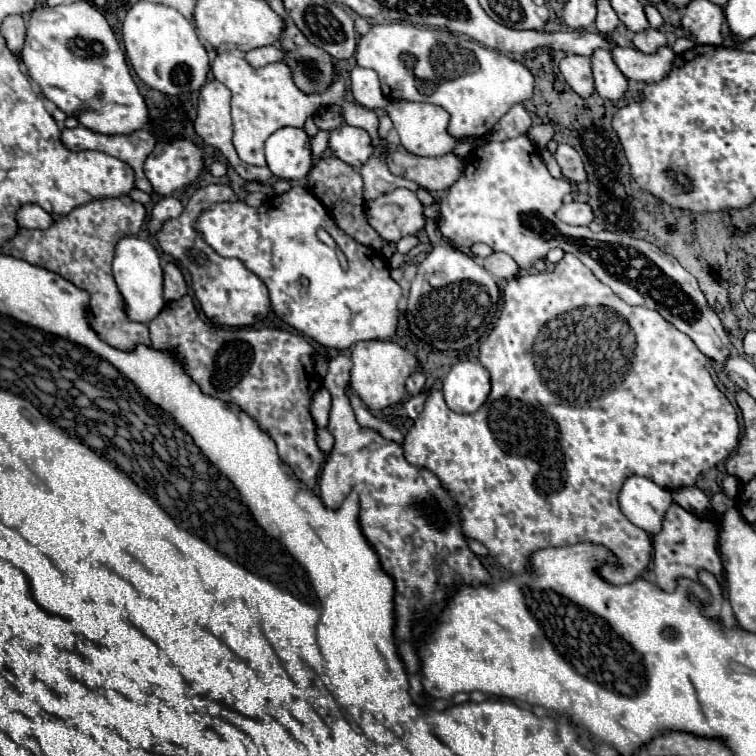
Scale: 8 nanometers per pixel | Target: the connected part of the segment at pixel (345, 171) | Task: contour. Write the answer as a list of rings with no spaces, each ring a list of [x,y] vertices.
[[[337,156],[321,158],[309,170],[307,182],[309,182],[309,190],[313,192],[313,196],[319,198],[321,204],[331,212],[339,230],[343,230],[355,242],[359,242],[363,246],[373,246],[375,250],[381,250],[383,246],[389,244],[367,222],[367,214],[365,214],[367,210],[365,210],[365,198],[363,198],[363,178],[355,168],[351,168],[349,164],[345,164]]]

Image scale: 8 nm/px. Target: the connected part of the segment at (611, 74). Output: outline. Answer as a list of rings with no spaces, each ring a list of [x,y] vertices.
[[[597,48],[589,58],[591,58],[591,68],[593,68],[593,78],[595,78],[595,90],[599,92],[599,96],[609,98],[609,100],[623,98],[627,90],[627,78],[615,66],[611,52]]]

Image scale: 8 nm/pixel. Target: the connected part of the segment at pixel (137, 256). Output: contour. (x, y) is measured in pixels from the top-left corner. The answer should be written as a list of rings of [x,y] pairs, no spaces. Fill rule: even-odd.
[[[123,236],[119,244],[115,246],[115,258],[113,258],[113,276],[115,282],[127,302],[127,316],[135,322],[151,322],[165,306],[163,300],[163,270],[161,270],[161,258],[157,248],[139,236]]]

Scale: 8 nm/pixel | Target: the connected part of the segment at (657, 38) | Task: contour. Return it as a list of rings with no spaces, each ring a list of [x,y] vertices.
[[[649,28],[647,32],[639,32],[633,36],[635,48],[639,48],[645,54],[655,54],[659,48],[667,46],[667,36],[661,30]]]

